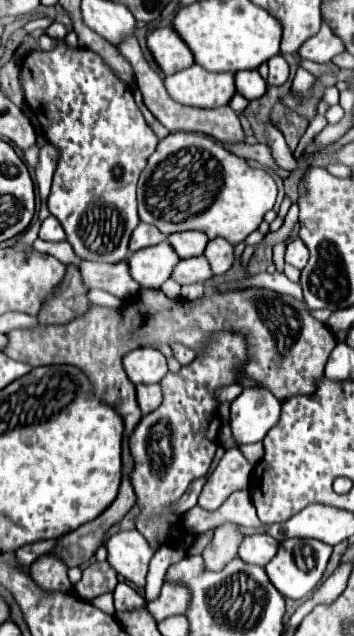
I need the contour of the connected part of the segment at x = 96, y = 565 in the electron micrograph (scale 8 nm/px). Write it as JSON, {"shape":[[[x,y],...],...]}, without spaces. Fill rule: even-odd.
{"shape":[[[93,562],[83,570],[83,578],[75,584],[79,596],[91,600],[103,592],[113,592],[117,586],[117,572],[107,562]]]}

